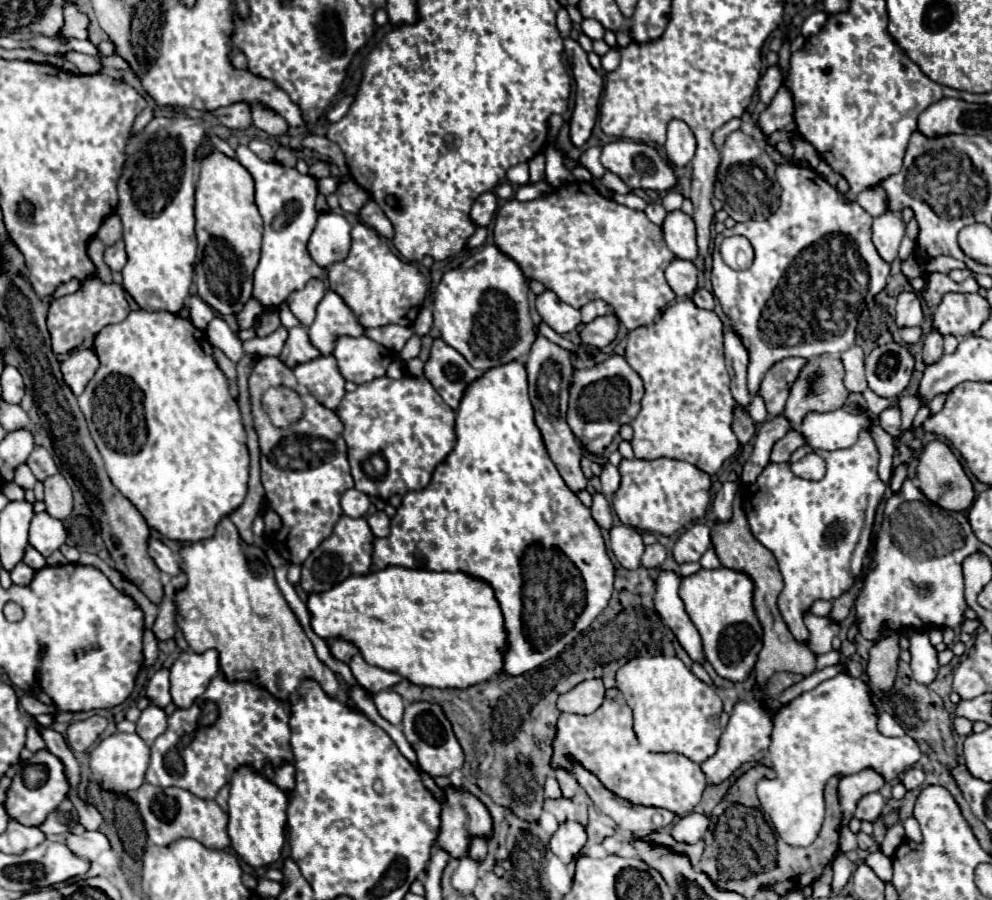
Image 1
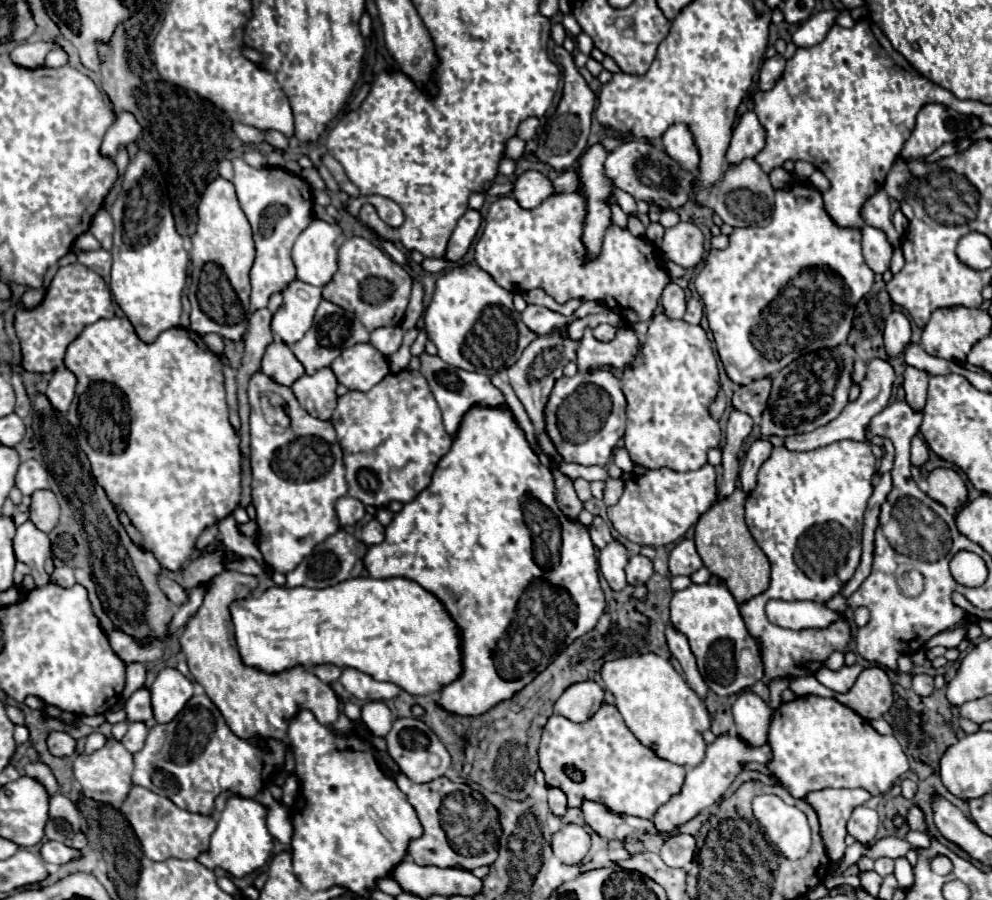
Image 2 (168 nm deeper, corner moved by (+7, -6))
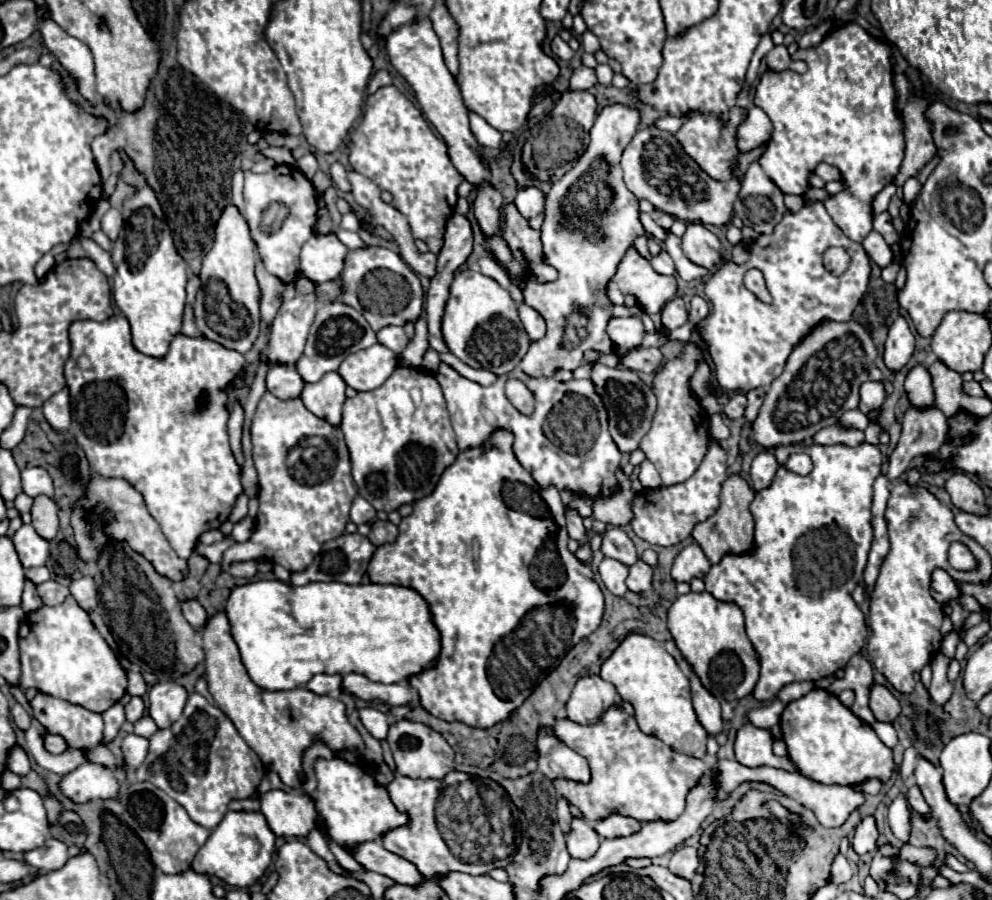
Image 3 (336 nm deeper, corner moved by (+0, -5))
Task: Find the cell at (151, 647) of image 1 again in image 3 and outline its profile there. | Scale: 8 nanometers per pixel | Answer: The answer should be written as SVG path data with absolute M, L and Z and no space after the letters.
M128 671L128 689L126 689L126 691L128 691L130 695L144 695L146 689L148 689L148 685L146 685L142 673L138 673L138 671Z

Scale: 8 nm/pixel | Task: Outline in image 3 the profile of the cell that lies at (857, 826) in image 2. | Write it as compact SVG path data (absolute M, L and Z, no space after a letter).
M866 815L860 825L856 827L854 839L852 839L852 847L858 855L864 855L872 849L876 849L876 839L878 839L878 827L876 827L876 819L872 815Z

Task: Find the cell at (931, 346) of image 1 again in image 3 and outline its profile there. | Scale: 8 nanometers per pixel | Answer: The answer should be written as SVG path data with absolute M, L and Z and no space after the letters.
M910 405L904 413L902 435L898 447L890 455L888 465L888 481L896 483L896 479L908 469L910 461L916 455L936 453L946 439L946 417L940 409L932 407L914 407Z

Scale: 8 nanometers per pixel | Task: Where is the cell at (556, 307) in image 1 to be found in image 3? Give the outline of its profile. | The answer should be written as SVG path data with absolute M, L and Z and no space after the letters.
M520 303L518 311L520 311L520 319L522 319L522 323L524 323L526 333L530 335L530 339L532 341L542 339L546 335L546 321L544 321L544 317L536 309L532 309L530 305L526 305L526 303Z

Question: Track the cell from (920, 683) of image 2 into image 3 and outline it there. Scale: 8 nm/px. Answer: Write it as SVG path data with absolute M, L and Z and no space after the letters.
M936 655L932 659L932 683L930 683L930 697L934 703L944 705L950 695L952 695L952 683L948 683L946 679L946 667L948 667L948 659L942 655Z

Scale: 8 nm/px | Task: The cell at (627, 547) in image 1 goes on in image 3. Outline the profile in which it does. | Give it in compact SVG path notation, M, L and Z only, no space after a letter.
M604 557L604 561L598 567L600 577L606 585L606 589L614 595L624 595L628 591L626 587L626 577L628 577L628 567L616 559Z

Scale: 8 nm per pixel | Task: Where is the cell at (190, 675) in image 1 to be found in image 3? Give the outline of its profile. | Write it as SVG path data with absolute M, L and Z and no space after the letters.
M174 681L158 683L150 689L148 715L156 721L156 725L160 729L170 727L182 715L186 699L188 699L186 687L174 683Z

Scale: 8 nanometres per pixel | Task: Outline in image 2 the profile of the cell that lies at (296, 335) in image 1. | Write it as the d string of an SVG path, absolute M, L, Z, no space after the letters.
M275 338L275 342L267 348L261 372L267 374L271 380L279 382L281 386L291 386L297 378L305 374L301 362L293 356L289 346L281 338Z

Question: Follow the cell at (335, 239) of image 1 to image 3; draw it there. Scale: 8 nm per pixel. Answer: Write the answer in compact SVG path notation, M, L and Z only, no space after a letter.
M334 231L314 233L302 245L300 273L304 277L310 277L316 283L334 281L342 273L346 253L348 253L348 247L338 239Z

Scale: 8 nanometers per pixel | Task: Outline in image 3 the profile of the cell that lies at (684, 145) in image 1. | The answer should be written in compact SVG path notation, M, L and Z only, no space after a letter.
M734 107L734 109L730 111L730 121L728 121L726 125L720 125L720 121L718 121L716 117L710 117L710 115L706 115L706 113L698 113L698 115L690 117L690 119L678 129L676 139L680 141L680 145L684 147L684 151L686 151L712 179L722 179L722 181L724 181L726 175L730 177L730 175L732 175L732 167L734 167L736 161L740 163L738 169L736 169L736 173L742 177L744 171L748 169L748 165L750 165L752 161L756 161L756 159L762 155L762 151L764 151L764 147L762 147L762 149L754 149L754 153L740 153L740 151L736 149L736 127L742 123L744 117L746 117L746 109Z

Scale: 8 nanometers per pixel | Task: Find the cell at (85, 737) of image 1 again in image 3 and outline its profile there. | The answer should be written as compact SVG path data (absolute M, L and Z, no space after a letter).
M46 735L44 747L46 747L50 753L60 755L60 753L64 753L64 751L68 749L68 743L66 743L64 737L60 737L60 735Z

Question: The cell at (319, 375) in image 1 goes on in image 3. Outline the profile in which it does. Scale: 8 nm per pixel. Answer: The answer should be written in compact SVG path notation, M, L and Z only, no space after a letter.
M330 371L316 383L306 383L300 399L304 401L306 409L312 411L316 417L326 419L332 425L340 425L342 421L342 405L346 401L346 383L344 379Z

